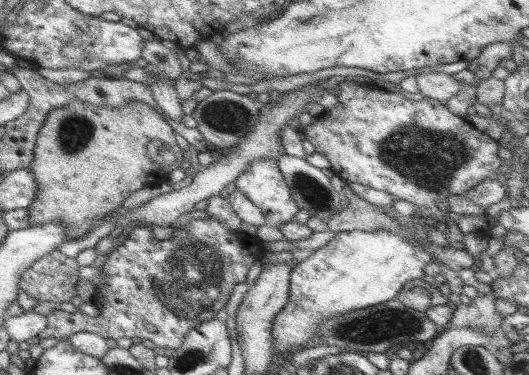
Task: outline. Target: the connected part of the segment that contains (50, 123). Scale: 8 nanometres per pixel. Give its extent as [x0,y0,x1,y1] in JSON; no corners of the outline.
[27,99,183,241]

